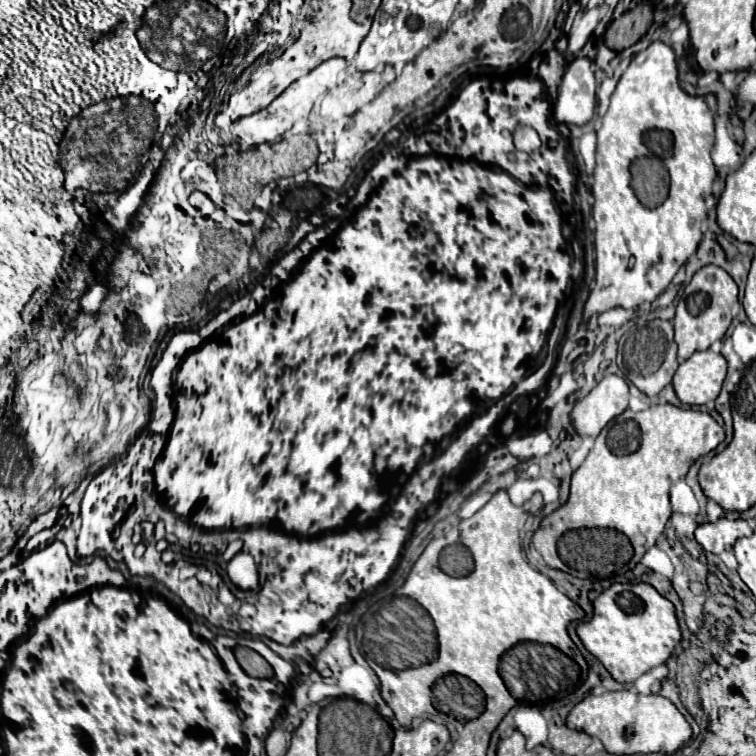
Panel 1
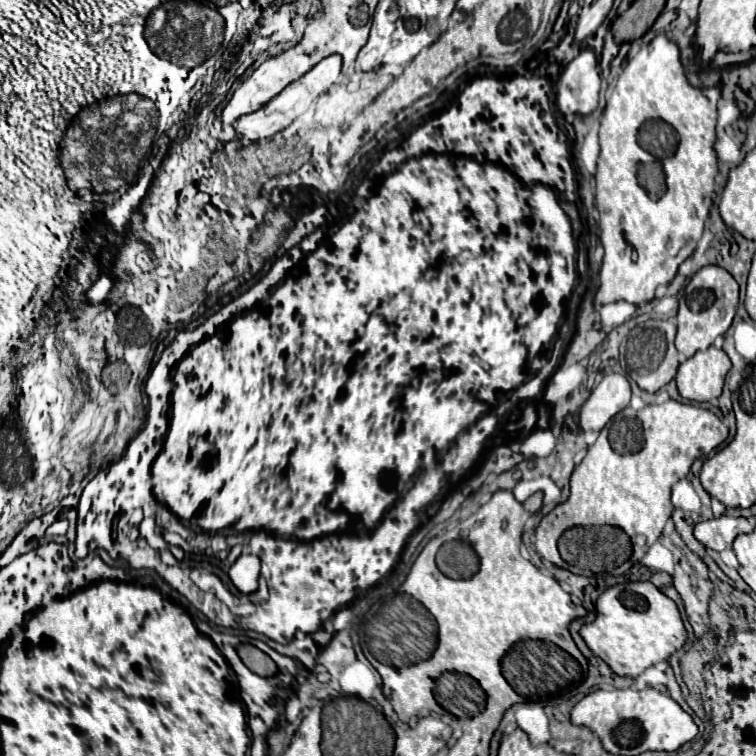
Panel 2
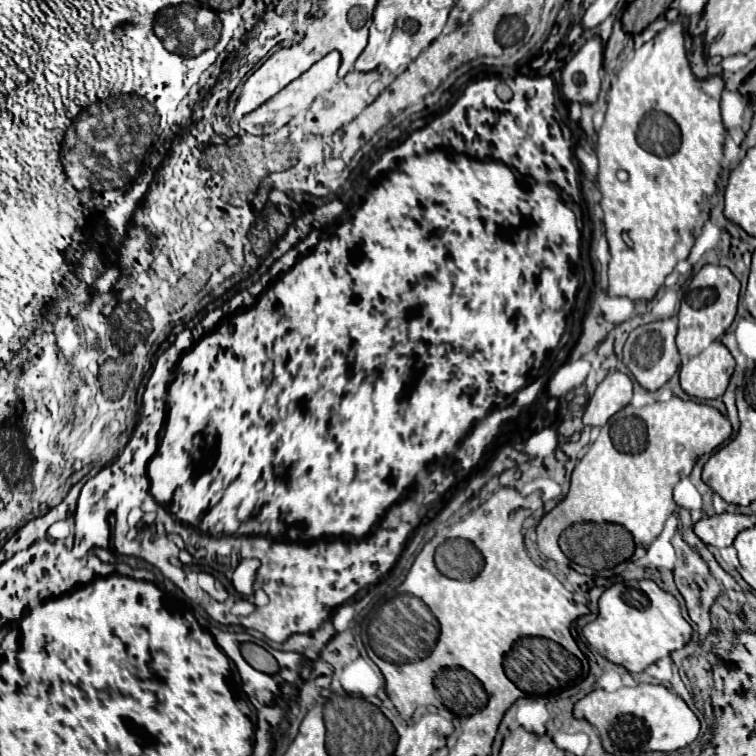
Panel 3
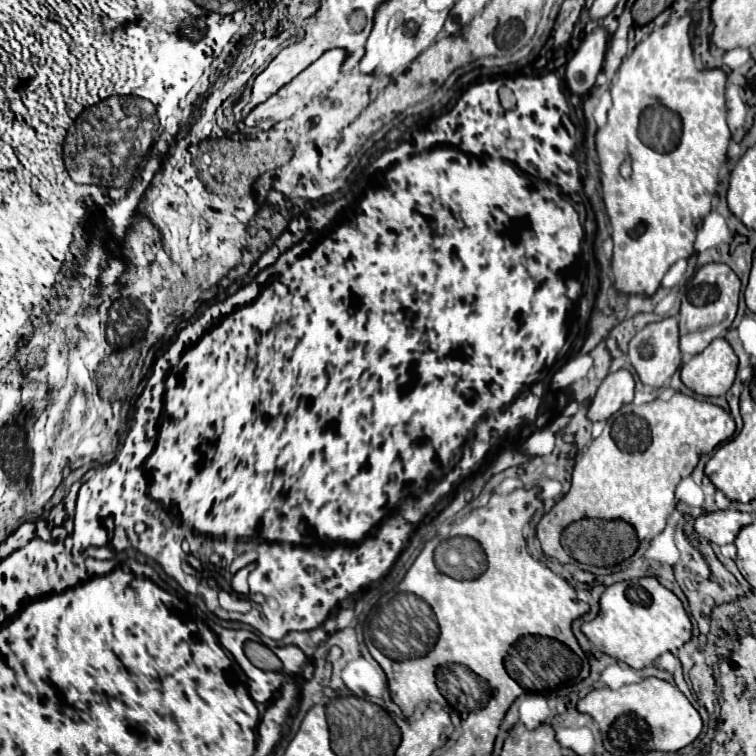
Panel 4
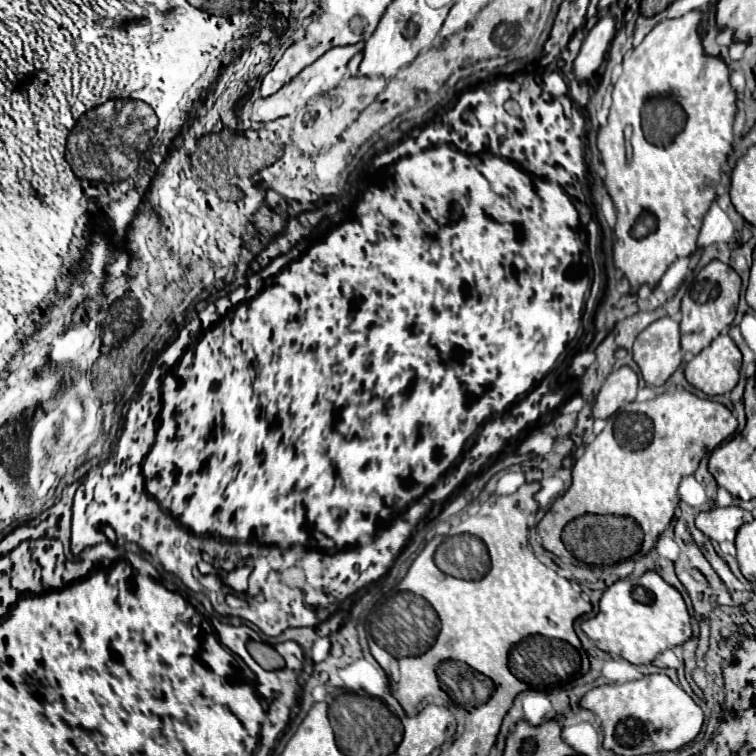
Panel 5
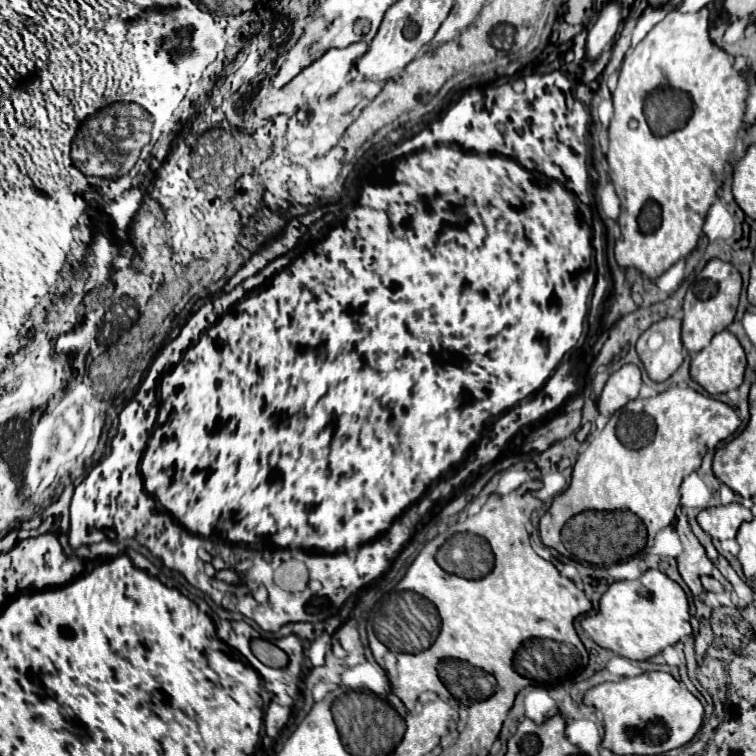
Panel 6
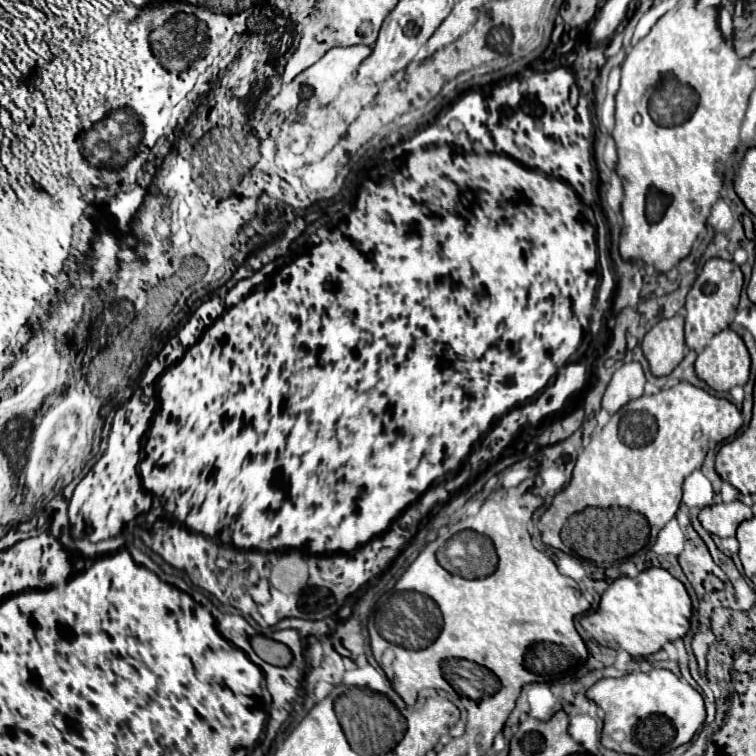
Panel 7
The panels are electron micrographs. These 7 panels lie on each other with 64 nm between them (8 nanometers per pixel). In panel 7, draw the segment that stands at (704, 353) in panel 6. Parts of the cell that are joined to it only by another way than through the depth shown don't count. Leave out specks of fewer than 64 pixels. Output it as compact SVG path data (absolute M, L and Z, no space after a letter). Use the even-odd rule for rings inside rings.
M730 328L722 330L720 334L716 334L710 344L704 348L704 352L698 354L696 358L696 374L698 378L702 378L710 388L718 390L718 392L728 392L734 386L744 386L748 382L750 376L750 354L748 348L744 344L744 340Z

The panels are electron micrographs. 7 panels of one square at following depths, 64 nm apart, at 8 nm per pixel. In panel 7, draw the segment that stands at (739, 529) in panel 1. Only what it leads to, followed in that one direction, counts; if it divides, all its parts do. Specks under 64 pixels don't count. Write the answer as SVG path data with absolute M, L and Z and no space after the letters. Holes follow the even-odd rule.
M734 500L728 504L722 502L722 504L706 506L698 518L710 534L726 538L726 536L736 536L736 528L740 526L740 522L752 518L752 510L744 502Z

